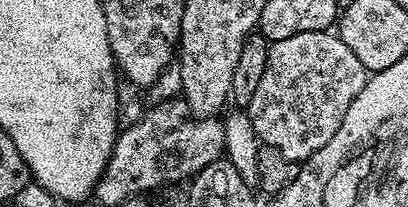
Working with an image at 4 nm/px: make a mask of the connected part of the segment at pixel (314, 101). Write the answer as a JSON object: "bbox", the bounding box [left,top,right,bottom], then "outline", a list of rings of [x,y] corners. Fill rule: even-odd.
{"bbox":[248,31,368,163],"outline":[[[308,31],[304,35],[292,35],[292,39],[280,39],[270,42],[268,63],[264,63],[264,75],[256,86],[256,95],[252,95],[252,103],[248,106],[250,122],[259,142],[272,145],[282,152],[288,160],[304,163],[344,123],[344,115],[348,115],[348,107],[352,107],[352,99],[360,95],[366,85],[368,71],[352,55],[348,43],[338,38],[337,32]]]}

